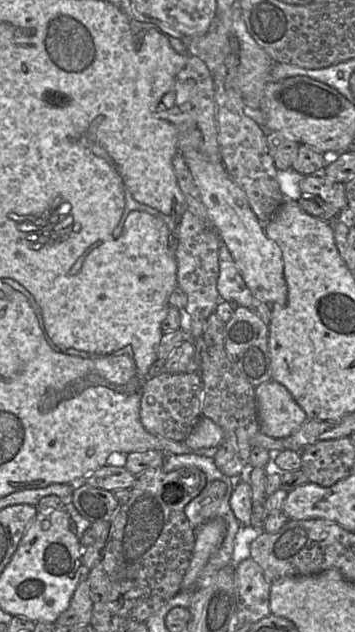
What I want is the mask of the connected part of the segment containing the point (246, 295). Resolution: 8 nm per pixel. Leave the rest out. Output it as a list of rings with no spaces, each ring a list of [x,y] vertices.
[[[223,242],[219,247],[218,264],[217,290],[221,300],[228,301],[235,306],[251,308],[254,296],[238,272],[235,261]]]

